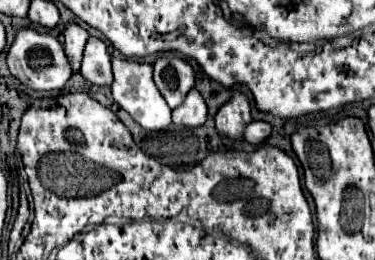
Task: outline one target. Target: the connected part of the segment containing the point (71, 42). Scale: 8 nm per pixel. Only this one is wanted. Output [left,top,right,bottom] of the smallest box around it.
[63,21,89,71]

